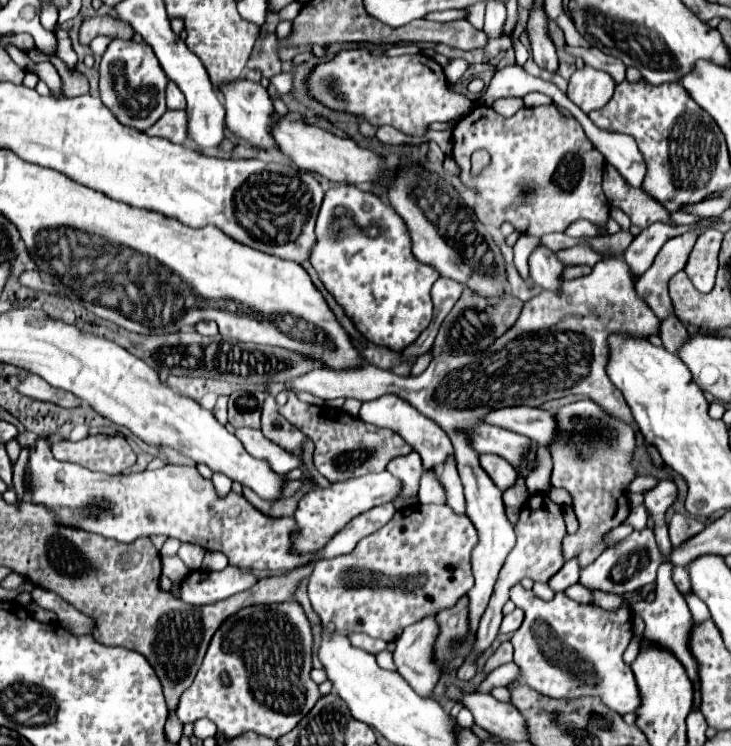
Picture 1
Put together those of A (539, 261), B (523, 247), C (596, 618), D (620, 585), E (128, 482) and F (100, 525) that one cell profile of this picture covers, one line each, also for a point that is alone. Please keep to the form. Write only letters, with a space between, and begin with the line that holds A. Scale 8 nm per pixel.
A
B
C
D
E F

